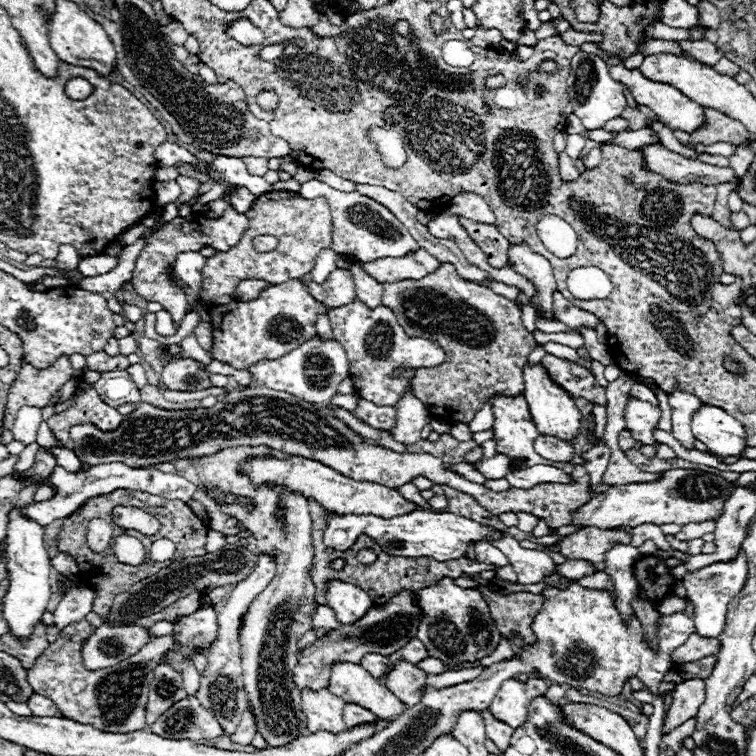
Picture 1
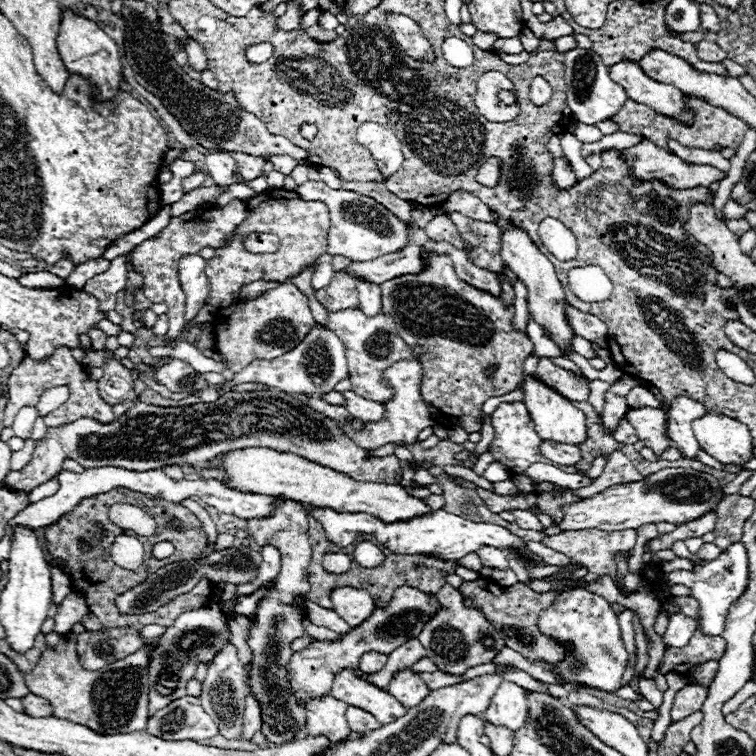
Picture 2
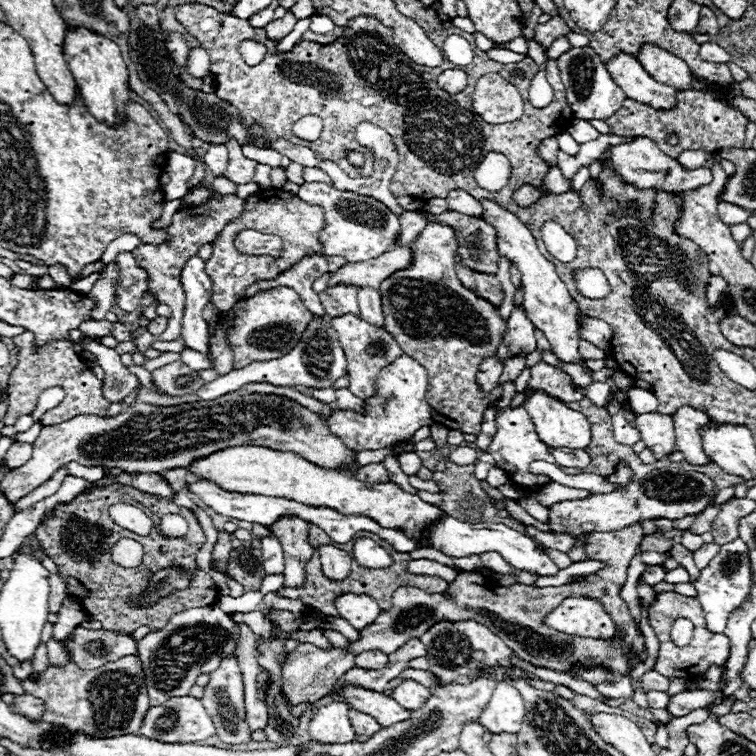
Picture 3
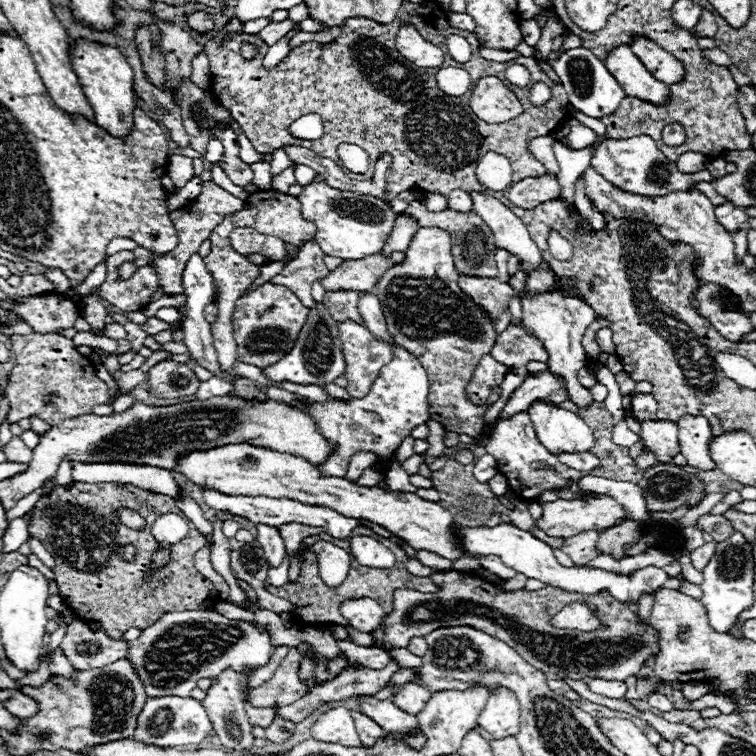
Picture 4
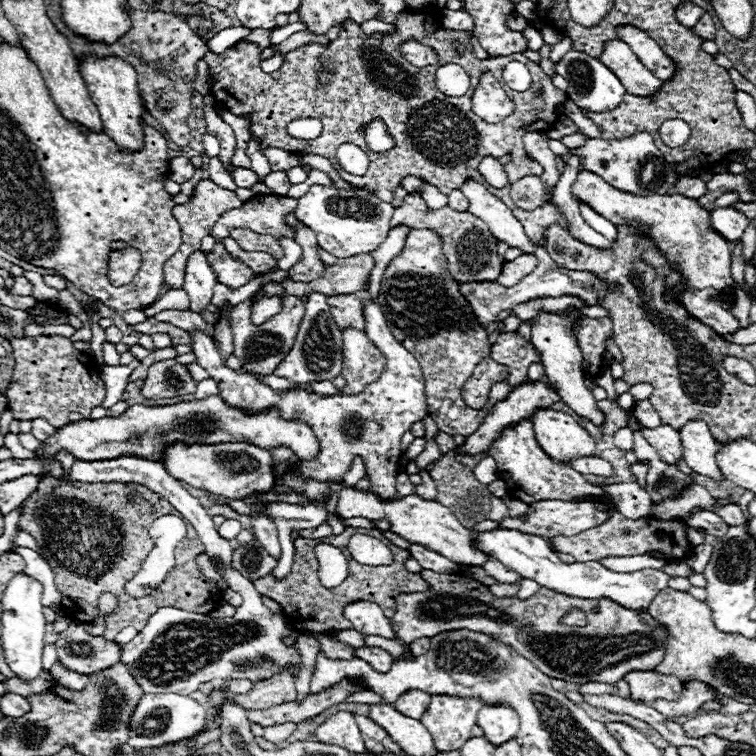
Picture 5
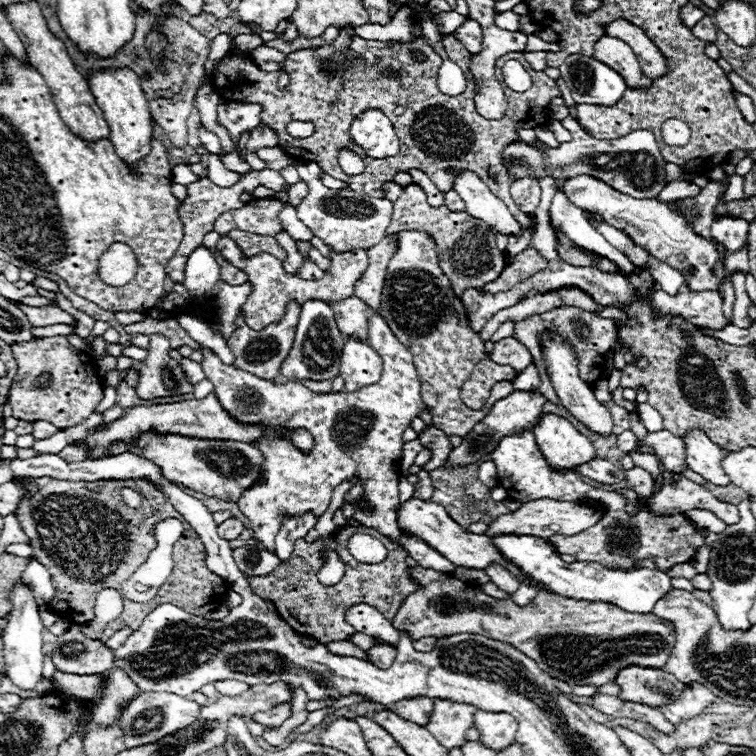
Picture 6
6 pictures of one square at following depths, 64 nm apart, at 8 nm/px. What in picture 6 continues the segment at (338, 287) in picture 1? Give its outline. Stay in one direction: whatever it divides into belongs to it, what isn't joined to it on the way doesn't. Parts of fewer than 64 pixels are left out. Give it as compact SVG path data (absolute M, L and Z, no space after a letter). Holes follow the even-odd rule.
M350 296L338 304L332 306L336 324L340 326L340 332L350 338L360 338L360 342L368 340L368 306L364 300Z

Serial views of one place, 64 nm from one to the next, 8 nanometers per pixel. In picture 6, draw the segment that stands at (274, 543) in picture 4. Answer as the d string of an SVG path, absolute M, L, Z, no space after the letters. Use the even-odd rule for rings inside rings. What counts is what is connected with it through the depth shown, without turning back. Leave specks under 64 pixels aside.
M378 314L370 316L368 322L368 344L382 358L382 376L376 384L366 386L358 392L328 392L316 394L298 382L270 382L258 378L246 370L222 364L220 358L202 348L204 360L202 370L206 378L214 384L214 394L232 418L238 422L260 422L260 426L272 426L266 436L252 442L262 454L264 462L260 466L262 480L254 482L252 488L244 490L238 508L250 518L250 528L254 536L274 552L274 536L280 532L282 520L288 516L298 516L314 512L322 516L330 504L334 488L350 478L356 478L364 486L364 502L368 510L356 508L354 518L366 526L376 528L380 534L388 536L392 542L400 544L408 554L420 564L436 572L450 572L456 568L440 552L432 550L418 536L410 536L398 528L398 480L400 480L400 458L402 458L402 434L410 428L412 418L420 416L424 402L420 396L420 378L412 364L412 354L406 346L398 342L384 318ZM304 426L314 436L314 446L310 454L300 452L292 440L278 438L278 428L296 430Z

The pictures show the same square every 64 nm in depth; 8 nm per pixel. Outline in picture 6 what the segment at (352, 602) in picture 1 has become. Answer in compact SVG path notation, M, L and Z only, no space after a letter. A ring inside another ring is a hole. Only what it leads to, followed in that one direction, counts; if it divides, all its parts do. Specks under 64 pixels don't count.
M356 604L352 608L346 610L346 622L362 634L380 638L386 644L398 644L400 640L400 632L392 626L390 620L386 620L380 610L376 610L374 606L368 604Z

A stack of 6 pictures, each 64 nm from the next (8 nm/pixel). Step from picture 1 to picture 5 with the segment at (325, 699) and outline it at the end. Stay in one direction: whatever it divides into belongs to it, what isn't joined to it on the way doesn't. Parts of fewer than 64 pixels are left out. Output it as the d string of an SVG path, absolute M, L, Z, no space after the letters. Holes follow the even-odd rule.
M336 712L334 716L330 716L324 724L320 724L316 728L316 736L324 744L344 746L346 750L352 750L356 754L366 752L358 724L356 724L354 716L348 712Z

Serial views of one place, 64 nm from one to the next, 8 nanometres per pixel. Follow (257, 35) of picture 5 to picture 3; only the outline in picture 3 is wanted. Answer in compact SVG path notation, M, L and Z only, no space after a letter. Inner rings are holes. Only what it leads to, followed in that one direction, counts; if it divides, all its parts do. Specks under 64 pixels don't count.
M288 10L282 20L274 20L274 22L270 22L270 24L266 26L266 36L268 36L270 40L276 40L276 42L278 42L278 40L282 40L288 32L292 32L292 28L294 28L296 22L298 22L298 20L296 20L294 14Z

